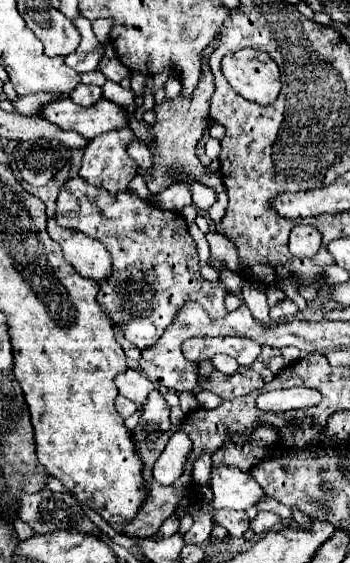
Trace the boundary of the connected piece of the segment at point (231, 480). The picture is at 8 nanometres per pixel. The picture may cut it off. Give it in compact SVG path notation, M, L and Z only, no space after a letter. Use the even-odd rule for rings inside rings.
M212 466L212 512L218 510L246 510L266 498L262 486L248 474L234 466Z

